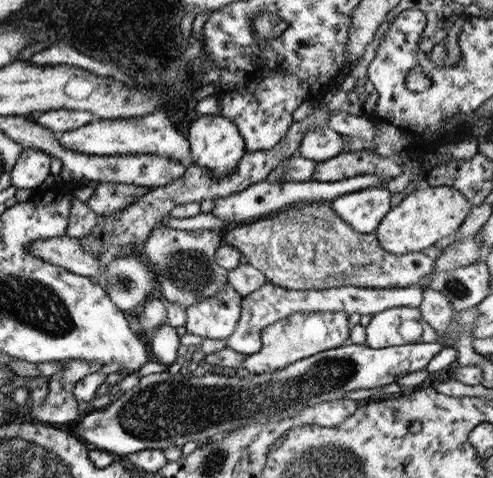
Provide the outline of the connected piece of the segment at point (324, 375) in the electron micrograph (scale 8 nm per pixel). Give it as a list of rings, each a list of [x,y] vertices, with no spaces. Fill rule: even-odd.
[[[419,342],[404,345],[386,346],[374,349],[364,344],[344,344],[317,354],[300,358],[282,369],[265,371],[246,377],[215,375],[206,373],[193,378],[183,378],[179,374],[167,374],[167,371],[142,376],[137,384],[120,396],[115,396],[108,405],[97,408],[84,415],[73,425],[73,434],[82,442],[93,444],[95,449],[104,450],[112,455],[124,455],[141,450],[162,450],[167,446],[182,446],[185,442],[201,442],[207,438],[225,438],[228,432],[262,422],[277,422],[291,418],[308,406],[343,399],[346,392],[359,388],[378,388],[396,382],[397,378],[409,372],[424,369],[435,352],[444,347],[441,342]]]

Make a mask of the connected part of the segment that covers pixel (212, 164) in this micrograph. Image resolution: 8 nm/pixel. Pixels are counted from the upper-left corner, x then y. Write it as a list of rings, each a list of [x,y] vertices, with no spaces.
[[[198,115],[191,120],[187,136],[191,164],[199,165],[210,172],[212,179],[222,179],[229,173],[232,174],[234,166],[245,153],[243,139],[239,136],[237,128],[228,118],[218,115]]]

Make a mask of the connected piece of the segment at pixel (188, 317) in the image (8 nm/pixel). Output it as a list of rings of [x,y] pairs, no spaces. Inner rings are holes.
[[[225,284],[213,296],[188,305],[185,309],[186,333],[200,340],[214,339],[221,344],[232,333],[240,315],[241,296]]]

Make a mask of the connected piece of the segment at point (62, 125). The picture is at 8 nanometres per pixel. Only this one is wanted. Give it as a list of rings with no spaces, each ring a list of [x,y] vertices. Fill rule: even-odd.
[[[59,109],[42,112],[37,116],[36,123],[54,134],[63,134],[85,126],[93,120],[93,114],[89,112]]]

